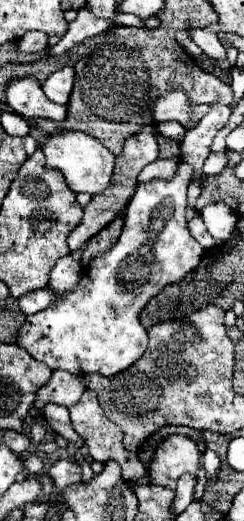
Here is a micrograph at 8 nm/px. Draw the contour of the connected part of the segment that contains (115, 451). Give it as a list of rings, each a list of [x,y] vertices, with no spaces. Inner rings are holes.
[[[85,390],[81,400],[77,404],[71,406],[71,424],[75,428],[75,432],[85,440],[87,448],[89,448],[89,456],[101,464],[105,464],[105,460],[115,460],[121,466],[123,478],[125,480],[143,480],[147,476],[147,468],[141,464],[141,460],[137,458],[137,454],[131,454],[123,448],[123,432],[117,424],[113,424],[103,408],[99,406],[99,400],[95,396],[93,390]]]

